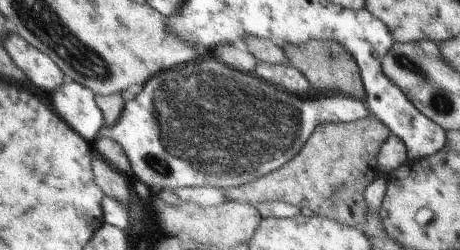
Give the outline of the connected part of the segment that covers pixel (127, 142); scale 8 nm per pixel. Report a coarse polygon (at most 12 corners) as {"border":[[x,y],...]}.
{"border":[[213,56],[155,74],[109,128],[69,76],[47,94],[132,182],[181,202],[285,165],[371,113]]}

